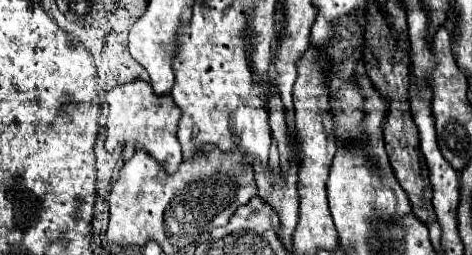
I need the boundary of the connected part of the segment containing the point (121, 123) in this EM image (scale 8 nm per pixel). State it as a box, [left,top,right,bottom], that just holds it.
[105,81,181,173]

